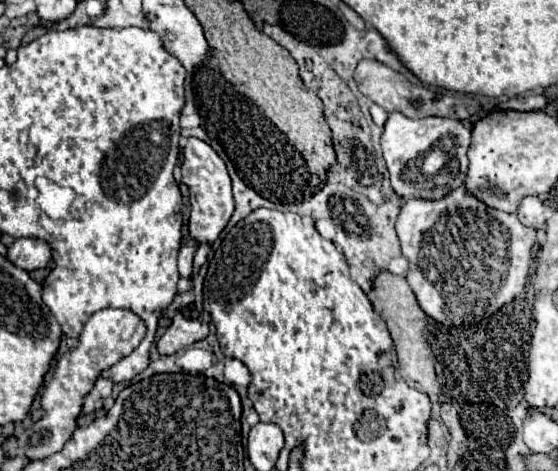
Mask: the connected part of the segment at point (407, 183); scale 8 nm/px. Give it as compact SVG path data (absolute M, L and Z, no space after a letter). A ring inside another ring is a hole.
M392 112L386 120L384 126L384 134L380 138L382 144L382 152L384 152L384 160L386 166L390 170L390 182L392 188L398 196L402 198L442 198L444 194L456 190L458 186L462 186L466 182L466 174L468 174L468 158L466 152L470 148L470 130L460 122L460 120L450 120L450 118L408 118L400 112Z

